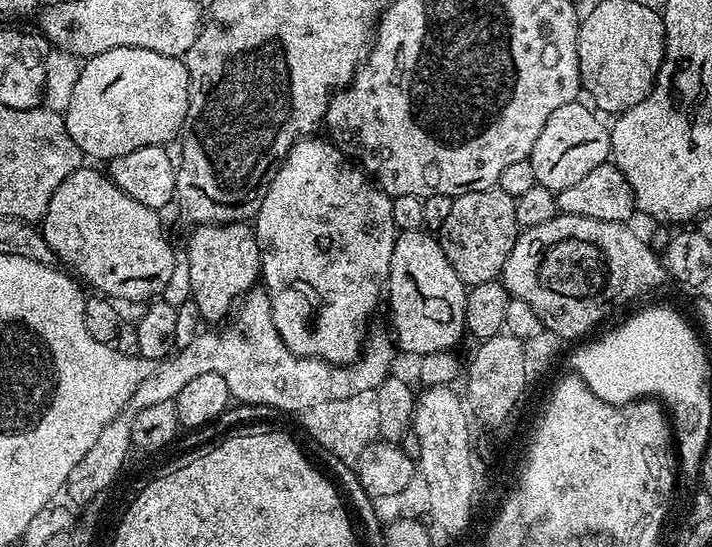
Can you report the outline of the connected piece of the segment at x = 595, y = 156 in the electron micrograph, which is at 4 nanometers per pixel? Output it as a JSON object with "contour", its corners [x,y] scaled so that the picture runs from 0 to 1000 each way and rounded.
{"contour":[[[810,186],[784,194],[784,201],[778,201],[772,216],[767,216],[767,230],[761,230],[756,260],[750,260],[744,287],[750,303],[750,325],[753,335],[767,340],[778,353],[795,347],[795,340],[806,340],[806,333],[815,331],[822,318],[829,318],[834,303],[855,298],[860,274],[855,236],[851,227],[848,234],[847,223],[841,219],[844,214],[822,190]]]}

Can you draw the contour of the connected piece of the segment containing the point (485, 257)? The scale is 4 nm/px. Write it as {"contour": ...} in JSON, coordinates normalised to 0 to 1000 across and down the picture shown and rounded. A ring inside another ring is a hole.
{"contour":[[[698,340],[639,360],[625,410],[615,420],[615,437],[643,508],[662,523],[688,516],[706,499],[711,472],[716,472],[716,457],[722,457],[732,422],[725,404],[722,360]]]}

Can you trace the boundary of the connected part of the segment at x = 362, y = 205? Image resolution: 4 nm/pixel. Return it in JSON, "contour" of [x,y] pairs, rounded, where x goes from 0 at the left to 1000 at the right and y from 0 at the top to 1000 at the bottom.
{"contour":[[[423,252],[412,263],[410,271],[393,294],[385,325],[379,333],[376,362],[371,371],[365,399],[365,505],[368,525],[375,534],[382,569],[382,596],[396,618],[396,625],[416,651],[438,651],[441,656],[459,658],[466,665],[492,665],[507,656],[507,638],[520,605],[517,583],[528,563],[537,541],[532,534],[541,532],[548,494],[548,468],[553,455],[559,419],[551,389],[551,369],[542,351],[532,342],[490,287],[485,285],[471,263],[459,254]]]}

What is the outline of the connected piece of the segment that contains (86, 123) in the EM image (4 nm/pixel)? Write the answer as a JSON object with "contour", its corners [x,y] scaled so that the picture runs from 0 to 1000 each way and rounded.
{"contour":[[[162,88],[117,112],[110,146],[98,172],[97,194],[87,207],[98,252],[119,287],[142,296],[183,282],[199,267],[235,265],[251,250],[264,199],[264,119],[251,102],[222,99],[198,88]]]}

